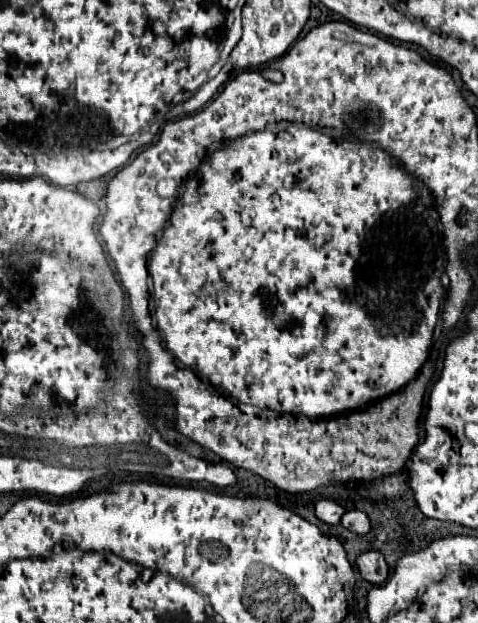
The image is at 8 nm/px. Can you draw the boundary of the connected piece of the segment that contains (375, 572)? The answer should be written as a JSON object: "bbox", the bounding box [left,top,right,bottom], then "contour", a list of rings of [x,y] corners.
{"bbox":[355,551,389,585],"contour":[[[365,551],[357,557],[355,563],[357,563],[361,577],[369,581],[371,585],[381,585],[389,575],[389,567],[379,551]]]}

